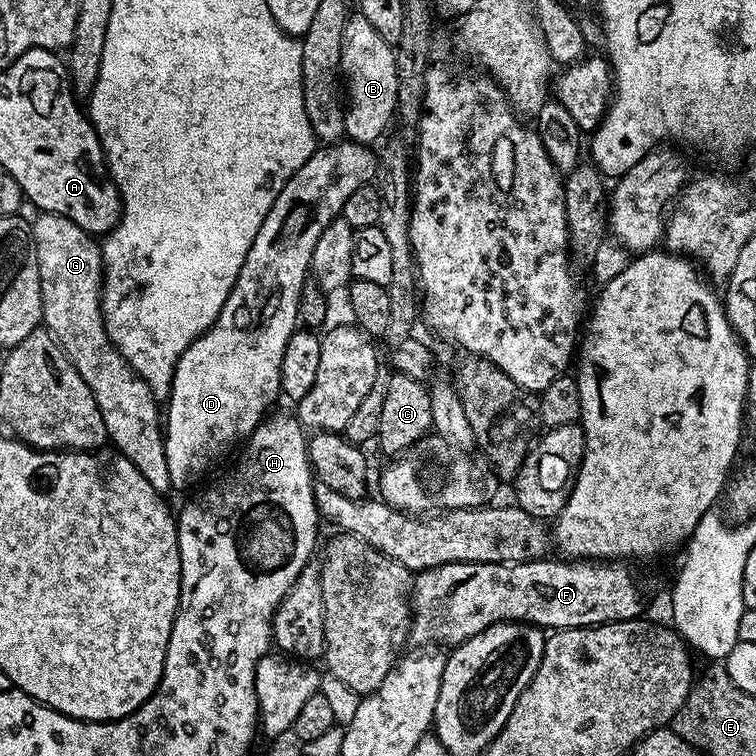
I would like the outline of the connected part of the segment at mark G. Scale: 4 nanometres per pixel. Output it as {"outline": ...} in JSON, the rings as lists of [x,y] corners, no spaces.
{"outline":[[[40,212],[37,220],[31,221],[32,241],[36,243],[36,253],[40,263],[40,289],[44,303],[43,327],[51,332],[52,337],[60,344],[60,348],[68,356],[68,361],[82,374],[82,382],[90,386],[94,394],[94,402],[98,402],[98,410],[102,414],[102,422],[106,422],[108,440],[115,451],[121,452],[154,486],[154,490],[164,494],[172,488],[170,466],[166,466],[166,450],[162,431],[162,412],[156,409],[158,397],[150,390],[150,386],[126,362],[120,351],[112,345],[109,325],[104,319],[100,295],[104,289],[104,254],[97,237],[93,233],[82,230],[70,218],[59,216],[53,212]]]}

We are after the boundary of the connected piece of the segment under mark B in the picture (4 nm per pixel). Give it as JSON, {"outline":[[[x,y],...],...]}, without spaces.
{"outline":[[[356,12],[349,15],[344,26],[340,66],[346,89],[345,137],[356,144],[373,145],[385,135],[388,122],[395,117],[398,88],[395,49]]]}

